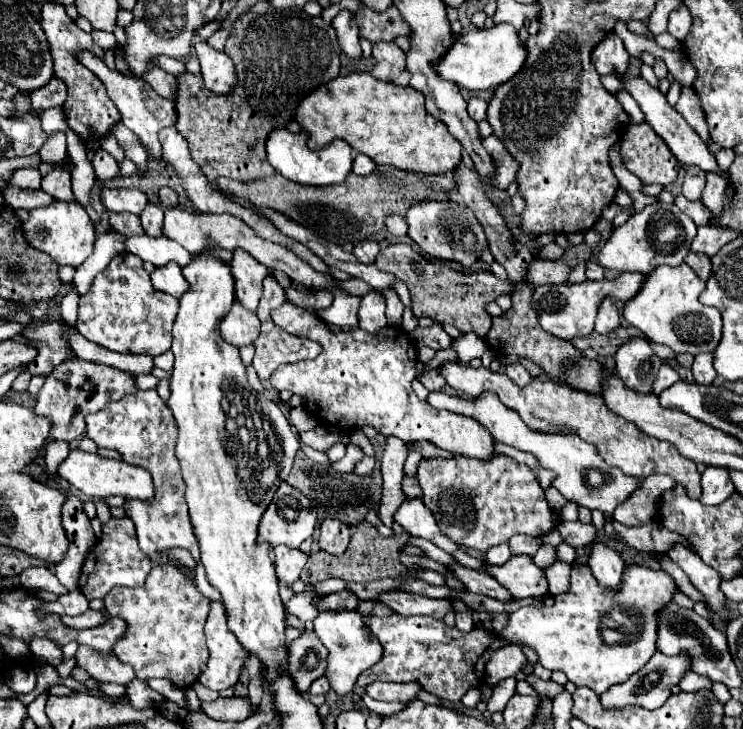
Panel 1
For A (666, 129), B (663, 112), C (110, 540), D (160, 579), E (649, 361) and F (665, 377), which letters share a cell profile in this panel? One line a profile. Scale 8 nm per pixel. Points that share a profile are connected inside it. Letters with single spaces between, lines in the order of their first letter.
A B
C
D
E
F

